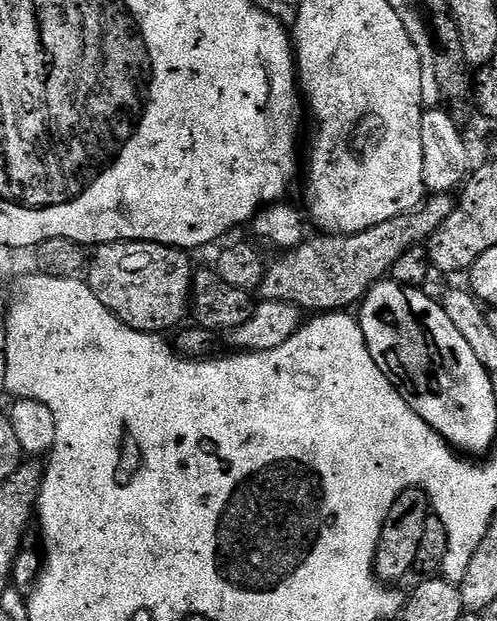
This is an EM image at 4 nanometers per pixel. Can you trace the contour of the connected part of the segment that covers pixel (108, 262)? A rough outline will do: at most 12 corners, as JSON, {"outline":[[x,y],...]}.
{"outline":[[104,242],[85,281],[129,328],[188,309],[193,265],[156,242]]}

